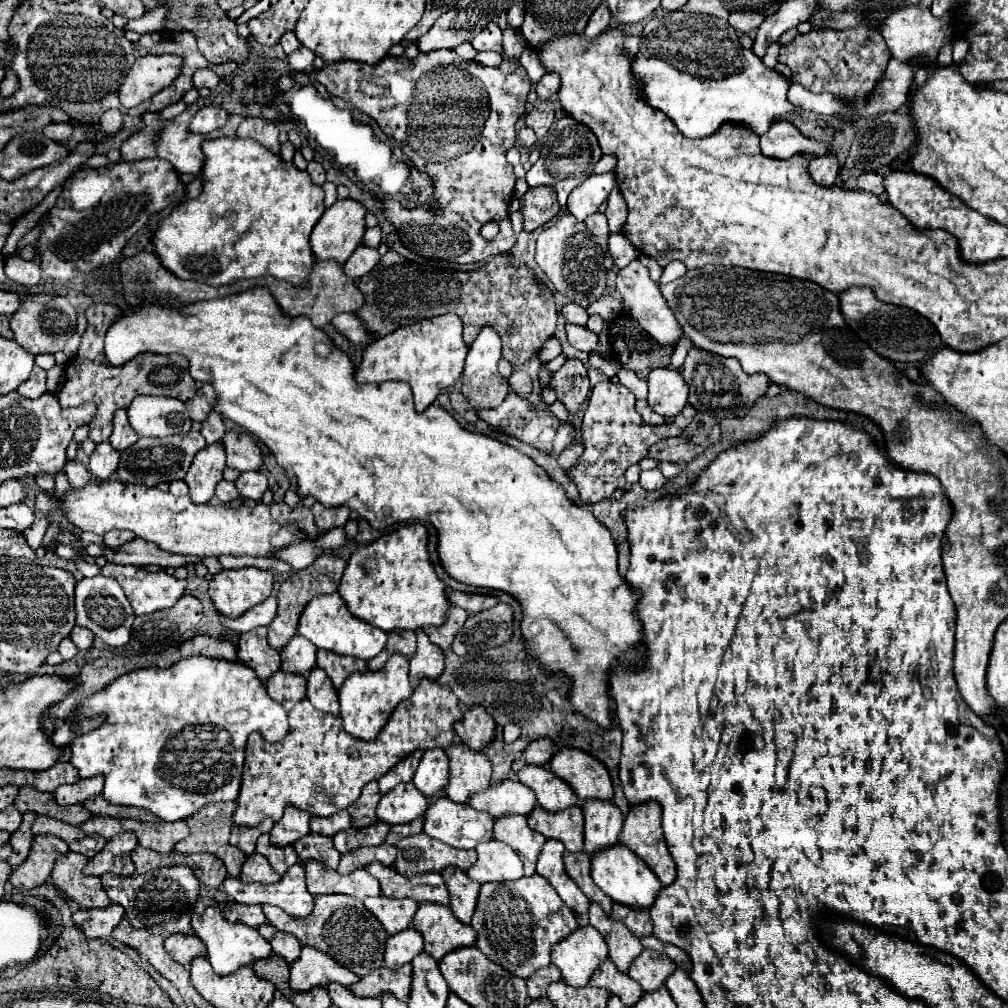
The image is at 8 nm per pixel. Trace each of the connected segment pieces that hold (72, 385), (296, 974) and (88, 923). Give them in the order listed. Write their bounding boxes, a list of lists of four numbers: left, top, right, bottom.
[[57,303,197,443],[291,947,359,991],[73,903,125,939]]

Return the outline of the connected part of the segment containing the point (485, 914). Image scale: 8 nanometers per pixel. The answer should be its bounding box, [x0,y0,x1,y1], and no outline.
[471,875,577,979]

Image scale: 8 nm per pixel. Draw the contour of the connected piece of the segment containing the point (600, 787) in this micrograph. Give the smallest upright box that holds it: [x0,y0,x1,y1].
[549,747,613,799]

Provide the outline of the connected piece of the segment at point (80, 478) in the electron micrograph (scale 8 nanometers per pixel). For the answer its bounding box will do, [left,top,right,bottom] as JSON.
[65,461,89,487]

